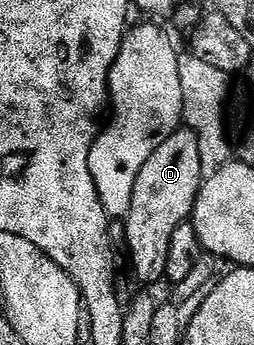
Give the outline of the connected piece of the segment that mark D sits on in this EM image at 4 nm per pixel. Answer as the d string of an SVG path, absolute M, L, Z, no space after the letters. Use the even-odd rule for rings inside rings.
M187 127L170 134L162 147L158 147L158 151L146 159L146 167L138 171L138 183L134 183L134 199L130 199L125 224L132 273L141 281L141 286L155 287L159 281L165 280L174 231L191 218L204 179L196 132Z

